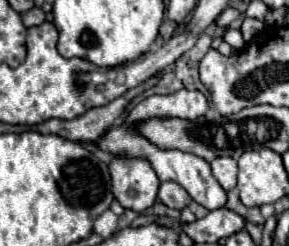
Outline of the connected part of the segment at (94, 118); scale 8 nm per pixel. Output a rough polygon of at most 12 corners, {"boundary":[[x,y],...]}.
{"boundary":[[154,74],[124,96],[90,108],[74,120],[32,126],[72,142],[96,142],[130,100],[156,86]]}

